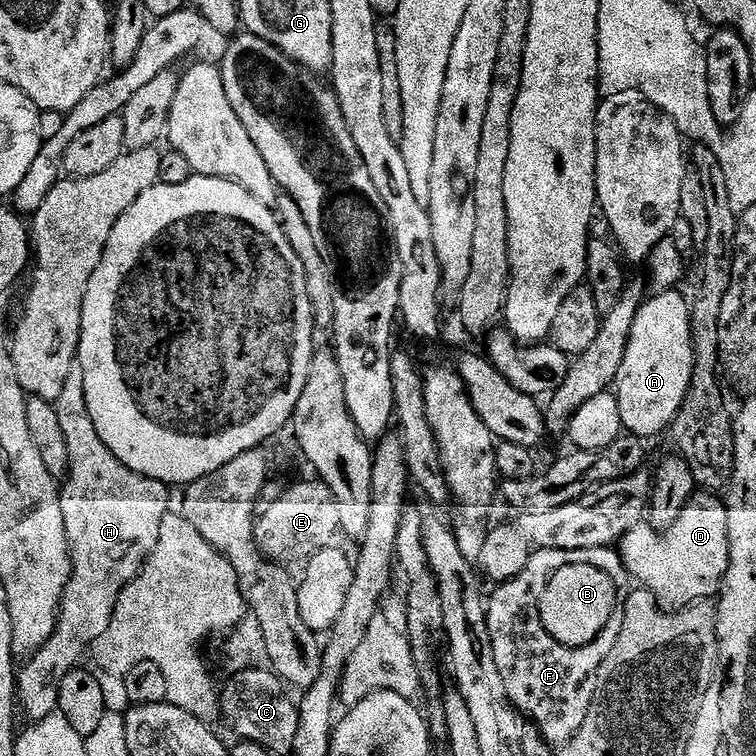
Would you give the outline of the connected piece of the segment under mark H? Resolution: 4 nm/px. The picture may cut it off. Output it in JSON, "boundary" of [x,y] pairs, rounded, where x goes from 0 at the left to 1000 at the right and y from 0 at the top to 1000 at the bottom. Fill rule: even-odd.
{"boundary":[[[104,489],[95,491],[87,500],[87,511],[71,533],[82,579],[87,579],[87,597],[93,601],[79,663],[95,733],[95,762],[79,798],[74,836],[24,889],[24,931],[42,955],[78,938],[79,903],[90,889],[102,888],[104,878],[101,877],[115,869],[122,851],[140,839],[159,782],[185,761],[188,747],[206,726],[214,685],[225,677],[224,642],[184,630],[156,611],[140,585],[130,579],[114,537],[111,497]]]}

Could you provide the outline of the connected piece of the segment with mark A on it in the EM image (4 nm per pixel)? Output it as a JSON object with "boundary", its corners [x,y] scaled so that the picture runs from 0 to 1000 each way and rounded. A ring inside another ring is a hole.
{"boundary":[[[899,384],[858,390],[833,437],[828,474],[815,496],[812,522],[827,567],[848,579],[868,577],[888,562],[915,504],[915,427],[907,392]]]}

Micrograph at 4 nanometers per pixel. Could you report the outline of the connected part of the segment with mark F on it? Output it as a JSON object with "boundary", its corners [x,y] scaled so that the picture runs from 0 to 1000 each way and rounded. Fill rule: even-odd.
{"boundary":[[[813,724],[754,729],[716,725],[705,729],[702,738],[698,739],[698,754],[672,771],[660,774],[655,779],[657,783],[648,788],[643,799],[646,837],[653,860],[653,876],[659,876],[659,892],[664,892],[669,918],[675,918],[675,929],[689,948],[702,954],[706,962],[714,967],[721,981],[731,987],[745,987],[754,983],[770,964],[770,955],[775,955],[776,940],[780,939],[783,925],[787,923],[790,889],[798,878],[799,861],[810,862],[821,833],[820,823],[811,820],[802,827],[799,835],[790,841],[783,852],[778,852],[772,857],[747,857],[720,832],[713,810],[714,798],[709,795],[709,788],[717,791],[714,772],[725,772],[730,761],[738,753],[749,749],[784,749],[806,762],[815,772],[816,779],[820,780],[829,779],[833,772],[828,749]]]}

